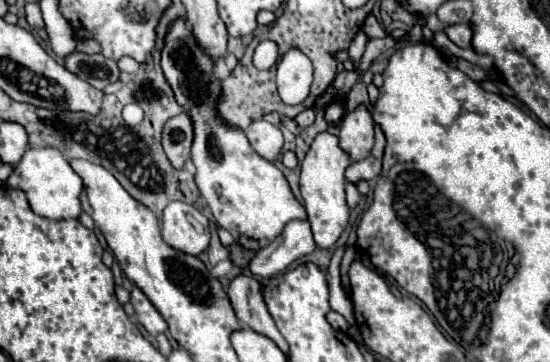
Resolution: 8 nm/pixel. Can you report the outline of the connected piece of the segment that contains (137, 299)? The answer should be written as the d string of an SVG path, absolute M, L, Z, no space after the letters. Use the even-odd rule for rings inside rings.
M134 288L132 290L130 302L134 306L134 312L136 312L138 322L148 330L148 334L156 336L156 334L168 330L168 324L164 322L164 318L160 316L160 312L152 306L152 302L146 298L146 294L140 288Z

